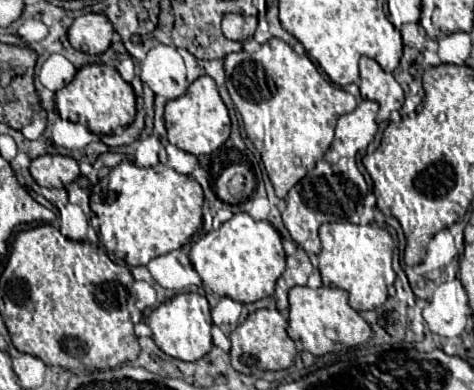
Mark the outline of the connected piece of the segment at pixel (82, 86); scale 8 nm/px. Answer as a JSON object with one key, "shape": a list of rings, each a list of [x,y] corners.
{"shape":[[[87,64],[79,68],[73,82],[55,92],[55,107],[69,122],[87,126],[93,134],[111,134],[117,126],[129,126],[135,120],[135,92],[121,74],[107,64]]]}

